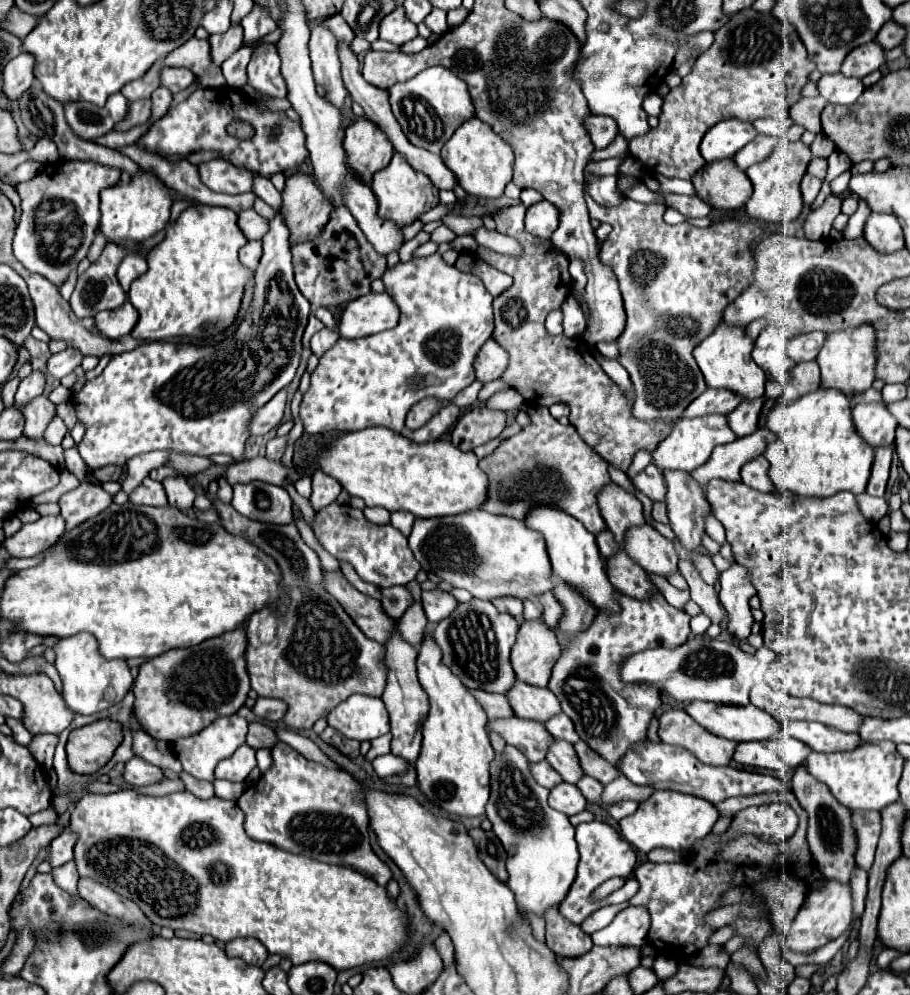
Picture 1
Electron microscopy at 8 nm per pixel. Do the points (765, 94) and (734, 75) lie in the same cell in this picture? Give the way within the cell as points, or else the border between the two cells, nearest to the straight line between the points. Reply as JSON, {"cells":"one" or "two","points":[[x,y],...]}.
{"cells":"one","points":[[764,87]]}

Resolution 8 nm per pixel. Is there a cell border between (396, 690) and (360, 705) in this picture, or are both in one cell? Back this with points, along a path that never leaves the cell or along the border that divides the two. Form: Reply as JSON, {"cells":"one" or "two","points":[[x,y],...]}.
{"cells":"two","points":[[381,697],[381,700],[385,703],[385,708],[387,709],[389,715],[390,733]]}

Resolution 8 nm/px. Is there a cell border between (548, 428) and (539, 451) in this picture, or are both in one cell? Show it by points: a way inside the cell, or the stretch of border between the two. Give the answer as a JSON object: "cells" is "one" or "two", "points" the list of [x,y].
{"cells":"one","points":[[540,437]]}

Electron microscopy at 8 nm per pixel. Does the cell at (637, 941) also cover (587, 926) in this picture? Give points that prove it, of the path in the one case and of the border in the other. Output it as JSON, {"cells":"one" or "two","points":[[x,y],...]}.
{"cells":"two","points":[[591,935],[597,932],[597,930],[602,930],[609,926],[621,910],[631,906]]}

